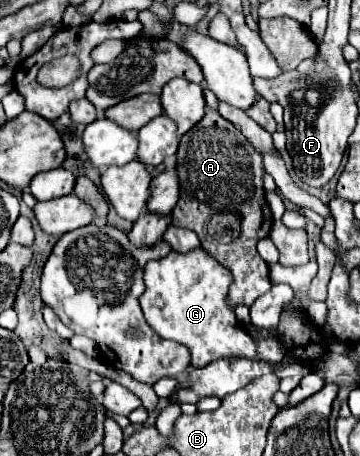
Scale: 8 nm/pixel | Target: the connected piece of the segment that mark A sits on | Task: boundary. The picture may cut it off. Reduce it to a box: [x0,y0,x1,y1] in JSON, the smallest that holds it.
[170,107,272,307]

